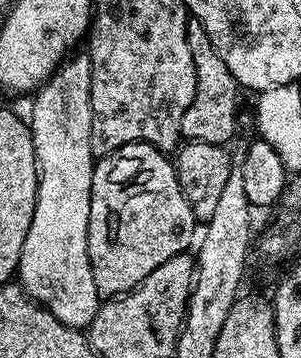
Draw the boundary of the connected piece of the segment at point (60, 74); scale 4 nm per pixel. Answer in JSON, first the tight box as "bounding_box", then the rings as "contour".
{"bounding_box":[16,52,100,330],"contour":[[[86,52],[77,54],[67,57],[52,77],[43,86],[39,86],[33,95],[34,107],[30,110],[28,125],[38,165],[38,195],[28,236],[24,236],[24,248],[20,252],[16,278],[22,283],[27,294],[48,312],[52,312],[52,316],[72,328],[82,330],[92,324],[100,305],[100,295],[96,280],[92,280],[92,268],[88,260],[88,212],[92,200],[92,176],[96,165],[92,152],[90,55]]]}

